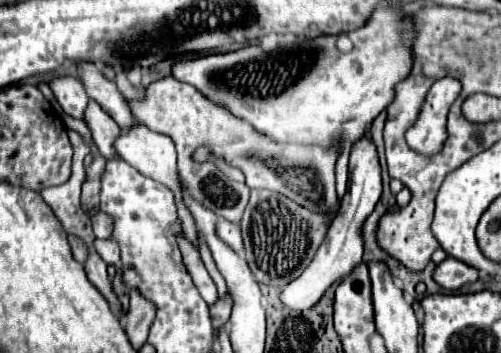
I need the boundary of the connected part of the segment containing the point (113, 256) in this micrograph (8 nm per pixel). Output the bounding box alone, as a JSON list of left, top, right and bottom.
[94,239,120,265]

